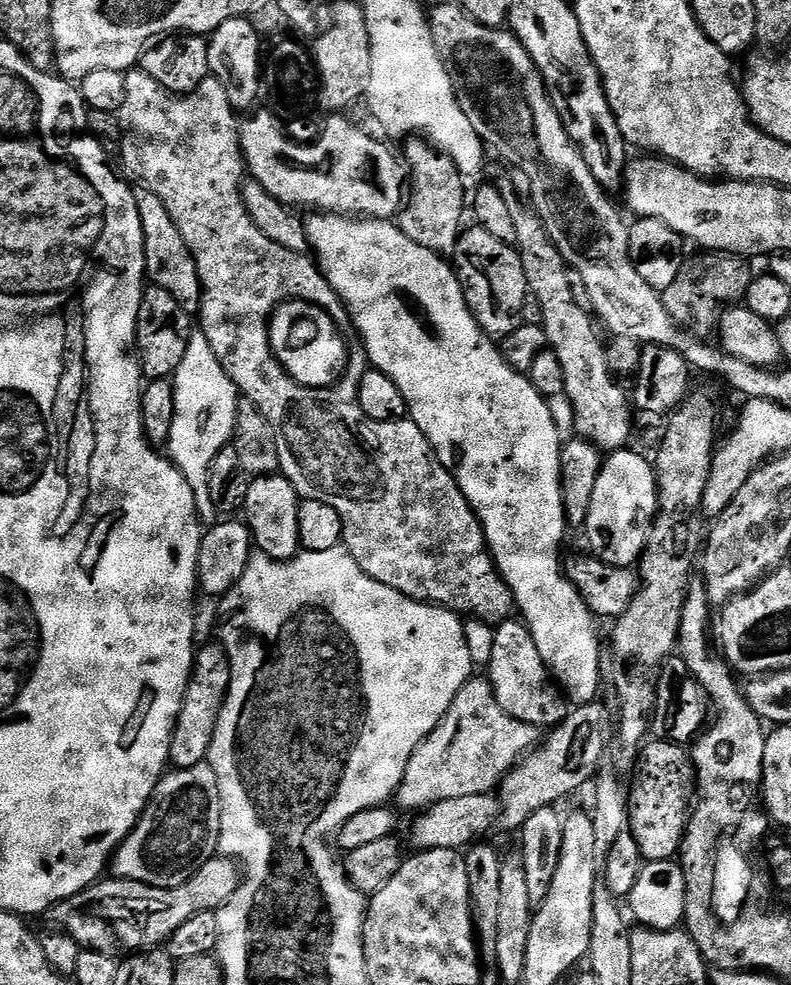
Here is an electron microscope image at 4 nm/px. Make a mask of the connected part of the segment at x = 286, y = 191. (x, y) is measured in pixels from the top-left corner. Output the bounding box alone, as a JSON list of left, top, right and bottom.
[239,111,406,220]

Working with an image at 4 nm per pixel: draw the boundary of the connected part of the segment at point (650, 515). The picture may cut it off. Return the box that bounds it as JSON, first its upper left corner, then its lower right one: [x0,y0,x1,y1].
[583,450,656,568]

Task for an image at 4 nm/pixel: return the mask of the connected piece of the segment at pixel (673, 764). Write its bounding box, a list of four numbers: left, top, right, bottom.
[627,739,694,861]

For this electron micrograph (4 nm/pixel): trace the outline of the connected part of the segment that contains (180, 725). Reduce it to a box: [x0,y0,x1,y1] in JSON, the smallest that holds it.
[170,642,230,768]

